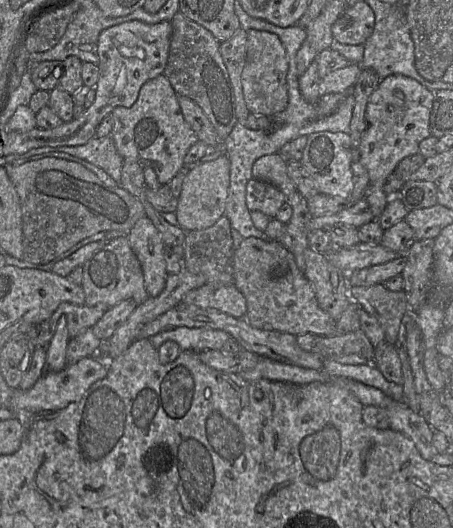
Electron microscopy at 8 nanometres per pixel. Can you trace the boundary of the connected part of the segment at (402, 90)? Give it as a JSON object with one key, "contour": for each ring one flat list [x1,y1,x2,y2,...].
{"contour":[[393,74,379,81,371,93,365,112,366,129,360,143,360,162,369,174,365,198,373,216,378,219,384,211,388,196,384,184,398,163,407,156,419,153,419,143,431,135,430,113,433,92,414,78]]}

